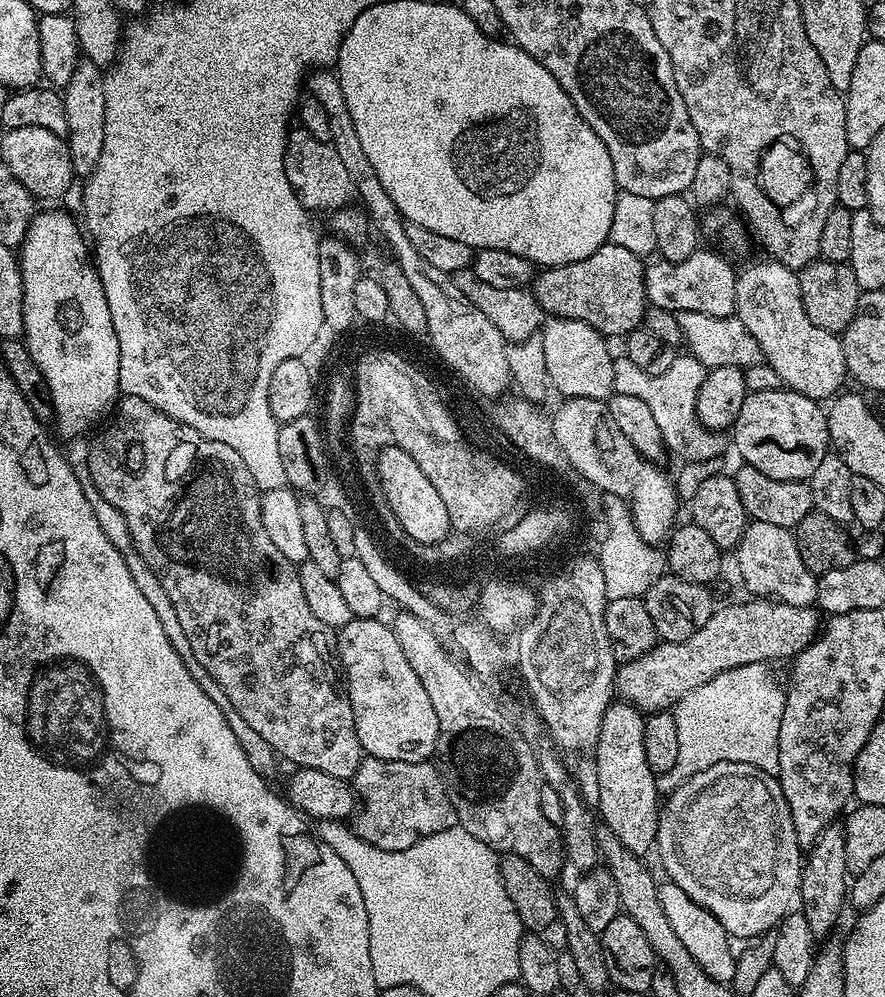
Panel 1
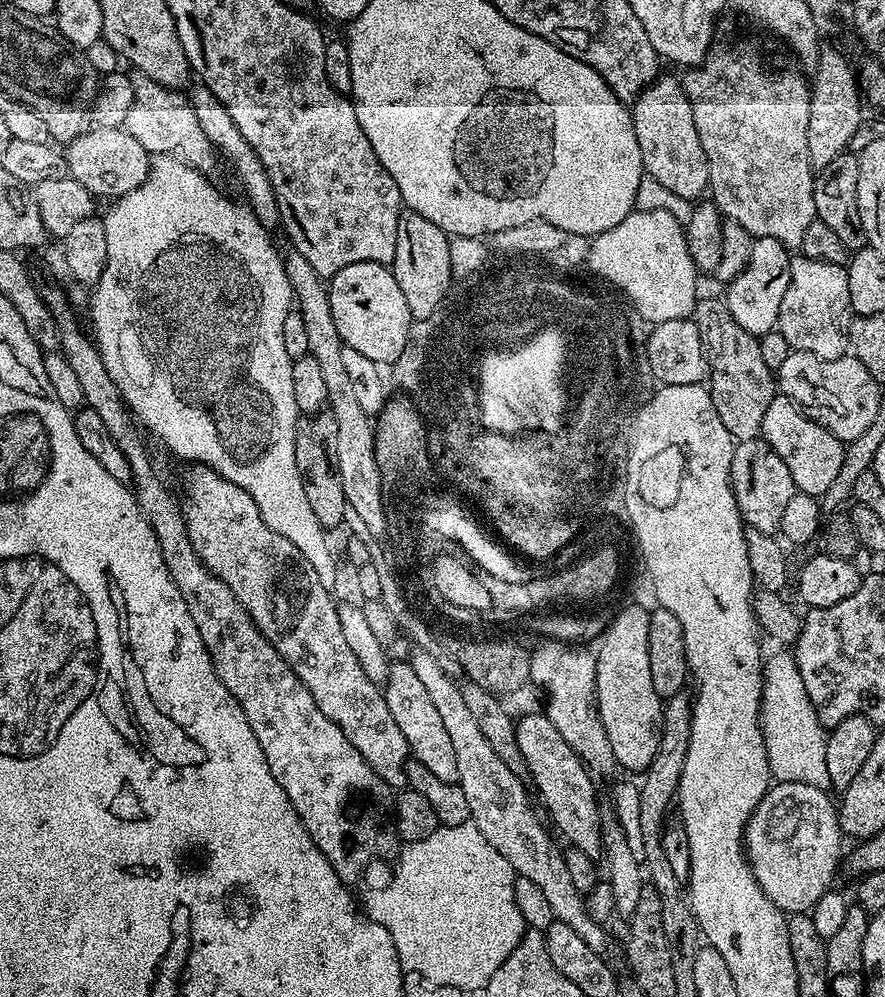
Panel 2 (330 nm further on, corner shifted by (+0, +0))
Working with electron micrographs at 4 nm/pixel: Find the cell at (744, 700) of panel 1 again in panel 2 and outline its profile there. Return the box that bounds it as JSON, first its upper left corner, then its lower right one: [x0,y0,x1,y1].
[760,650,830,789]

